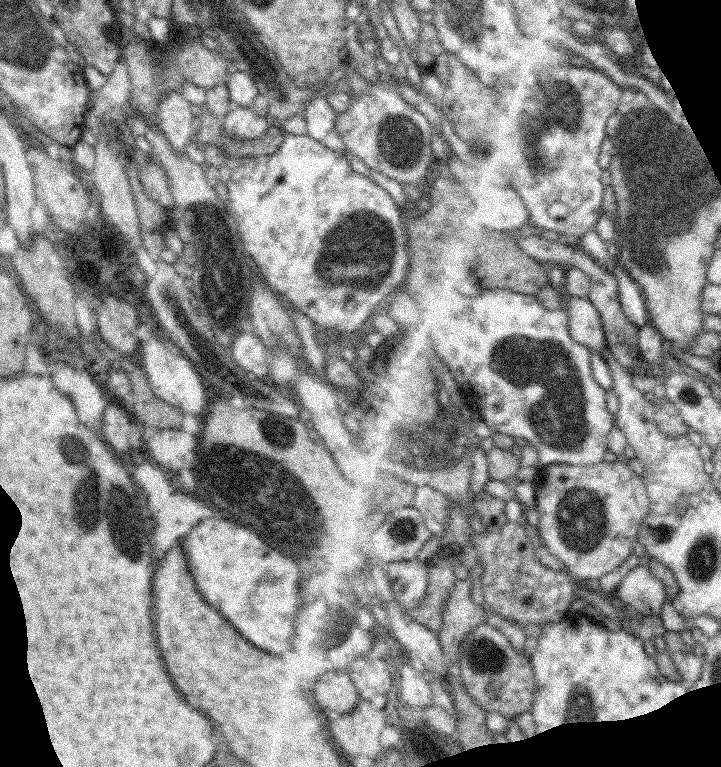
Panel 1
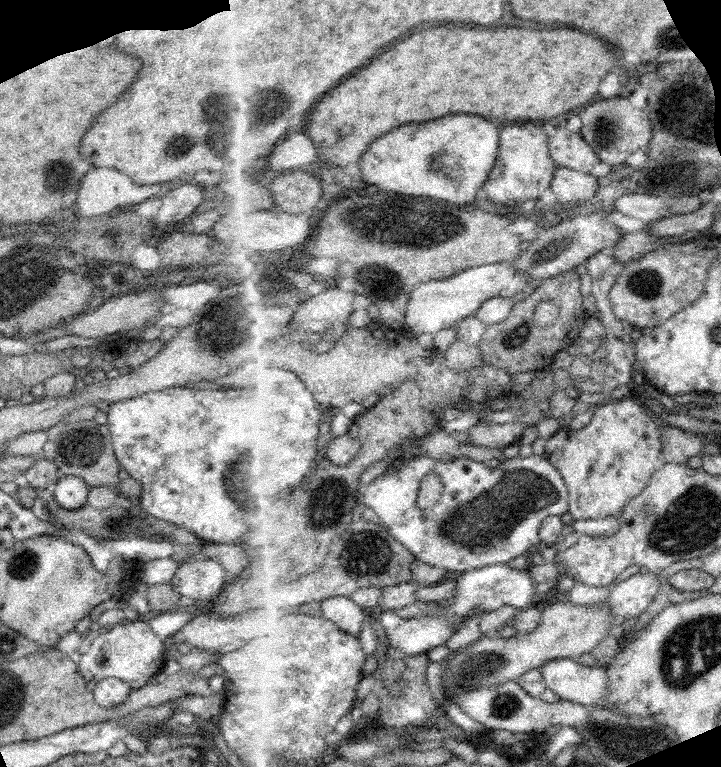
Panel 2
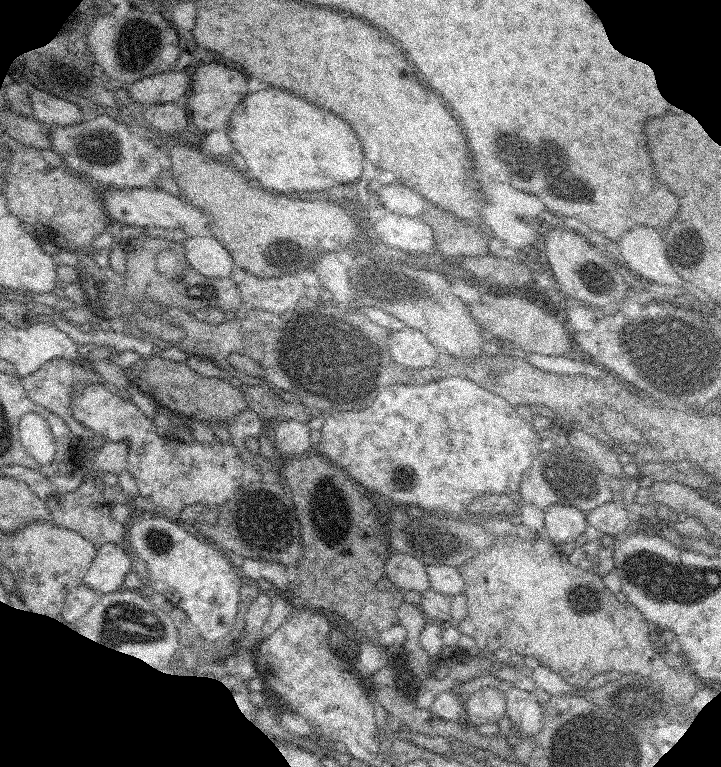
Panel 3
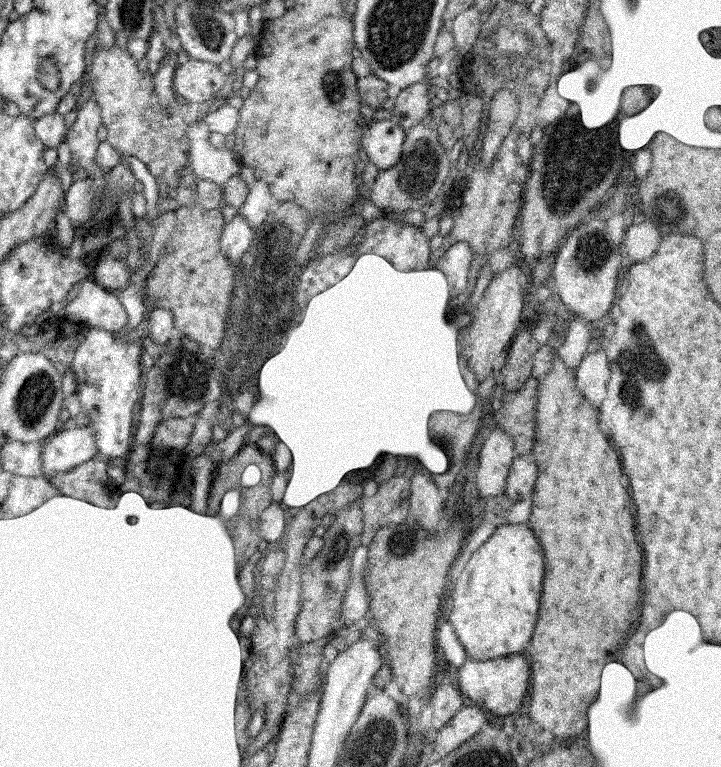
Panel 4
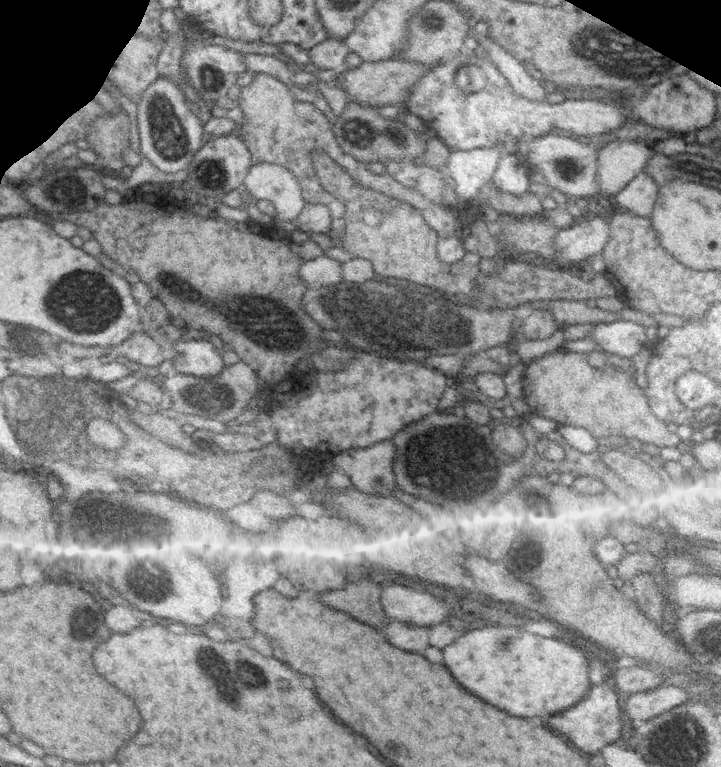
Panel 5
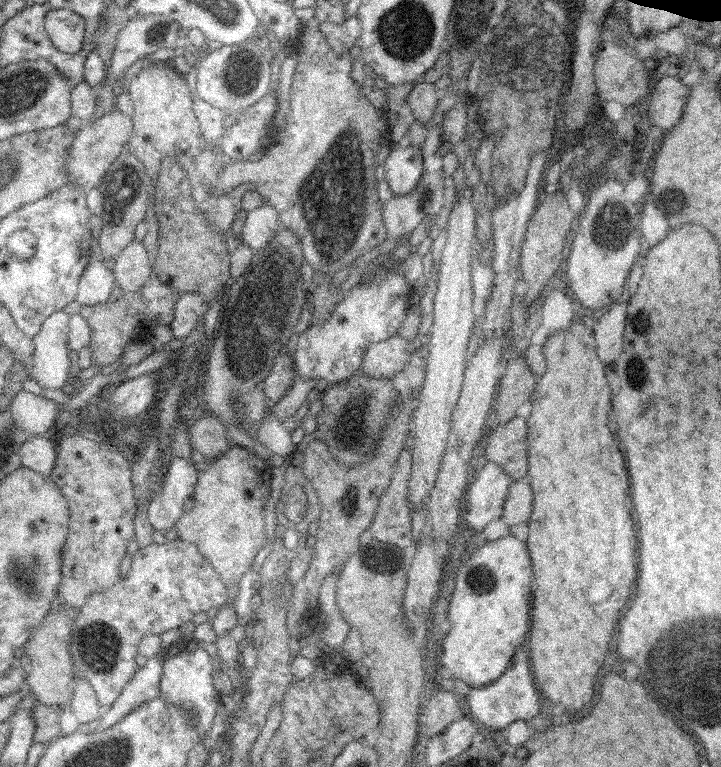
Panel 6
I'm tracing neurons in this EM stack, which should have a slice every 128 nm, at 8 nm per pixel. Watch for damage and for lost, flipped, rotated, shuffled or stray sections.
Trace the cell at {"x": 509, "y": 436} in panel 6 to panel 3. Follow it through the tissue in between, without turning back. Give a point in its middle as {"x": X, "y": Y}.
{"x": 455, "y": 238}

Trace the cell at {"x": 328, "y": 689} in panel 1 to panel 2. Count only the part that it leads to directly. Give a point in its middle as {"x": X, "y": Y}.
{"x": 569, "y": 149}

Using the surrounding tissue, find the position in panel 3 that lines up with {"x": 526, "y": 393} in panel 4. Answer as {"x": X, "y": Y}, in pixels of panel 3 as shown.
{"x": 457, "y": 249}

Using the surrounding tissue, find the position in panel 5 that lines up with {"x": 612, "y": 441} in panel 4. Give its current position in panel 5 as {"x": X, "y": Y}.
{"x": 319, "y": 697}

